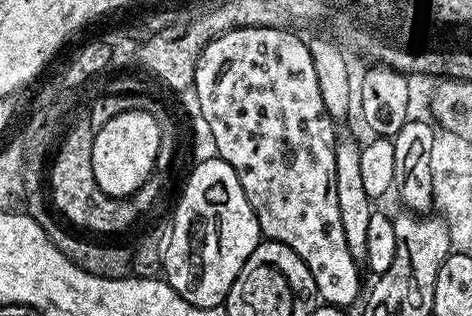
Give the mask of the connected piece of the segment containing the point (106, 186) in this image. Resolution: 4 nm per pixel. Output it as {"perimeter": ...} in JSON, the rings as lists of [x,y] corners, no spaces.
{"perimeter":[[[130,110],[122,112],[110,118],[101,128],[95,129],[92,136],[92,167],[94,168],[94,178],[98,186],[107,196],[132,196],[142,185],[149,183],[152,167],[155,169],[160,155],[160,127],[155,115],[142,110]]]}

